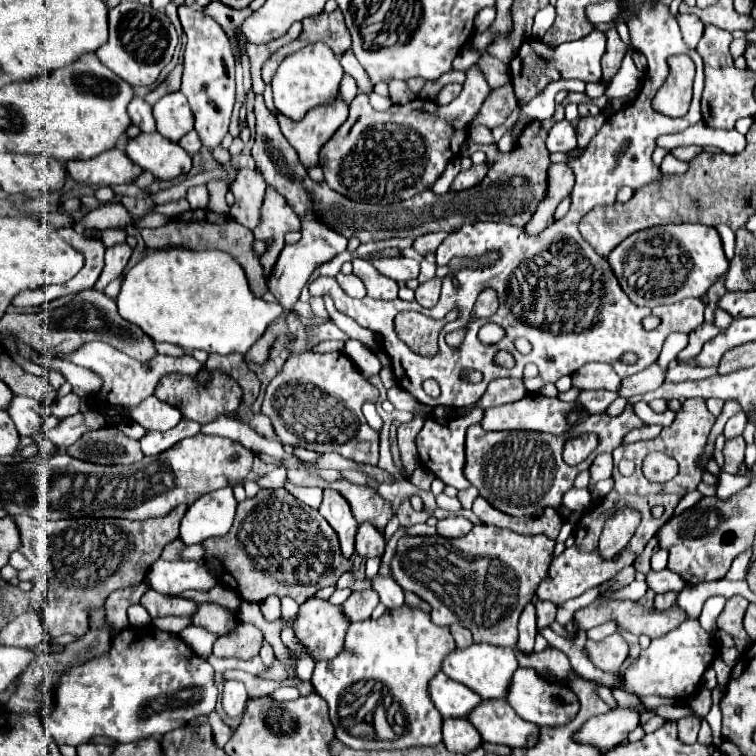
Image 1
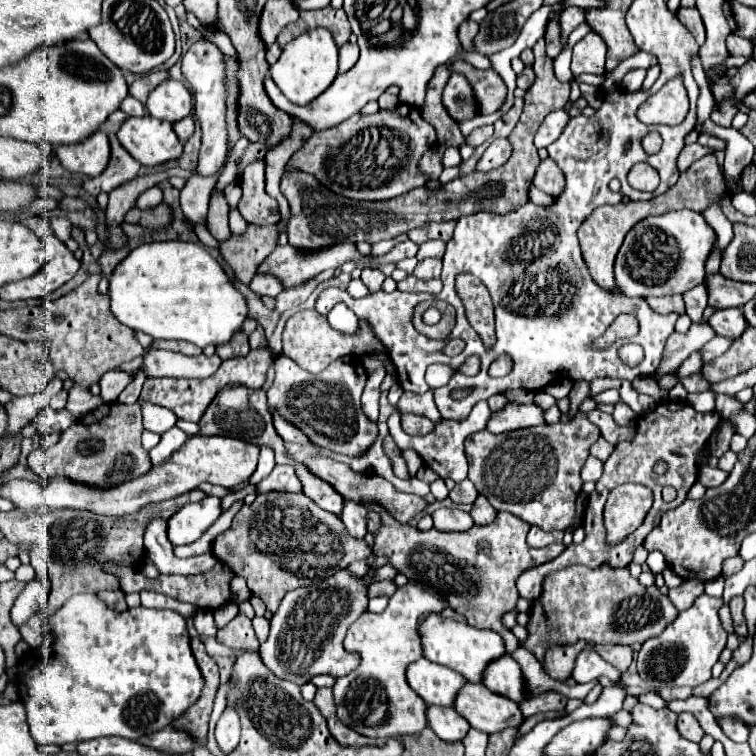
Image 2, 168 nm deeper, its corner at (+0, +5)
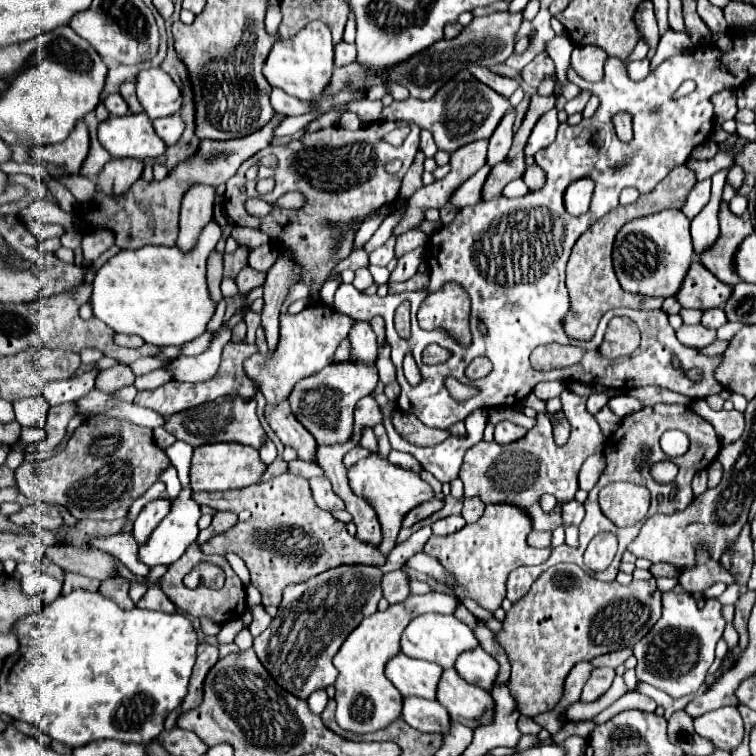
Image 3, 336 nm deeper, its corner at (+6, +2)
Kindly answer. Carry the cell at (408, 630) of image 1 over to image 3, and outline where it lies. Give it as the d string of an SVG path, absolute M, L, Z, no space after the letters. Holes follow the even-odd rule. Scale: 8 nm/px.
M428 593L428 595L410 595L404 603L390 605L386 611L376 611L366 617L344 641L340 651L334 657L334 667L340 671L336 679L336 721L342 729L354 733L372 733L384 729L392 719L400 717L402 695L386 679L384 667L396 651L400 651L400 635L412 617L420 613L440 613L452 615L458 607L458 599L450 593Z

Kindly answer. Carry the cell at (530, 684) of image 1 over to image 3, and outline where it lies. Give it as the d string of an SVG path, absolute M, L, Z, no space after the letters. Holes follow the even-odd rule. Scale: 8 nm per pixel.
M480 647L464 651L456 663L454 669L458 671L458 675L468 681L474 683L486 691L492 689L492 683L498 675L498 663L496 659L492 659L488 653L484 653Z

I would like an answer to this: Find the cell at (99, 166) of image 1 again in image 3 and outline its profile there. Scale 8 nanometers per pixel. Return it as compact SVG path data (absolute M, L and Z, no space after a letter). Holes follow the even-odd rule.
M78 121L68 139L54 145L38 145L30 149L30 155L40 163L54 163L68 173L78 173L88 155L88 129L84 121Z

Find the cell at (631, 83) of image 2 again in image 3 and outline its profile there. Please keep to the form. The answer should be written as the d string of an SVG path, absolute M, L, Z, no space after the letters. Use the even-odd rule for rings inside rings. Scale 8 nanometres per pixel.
M650 59L630 61L628 63L628 73L630 73L630 79L644 79L650 73Z

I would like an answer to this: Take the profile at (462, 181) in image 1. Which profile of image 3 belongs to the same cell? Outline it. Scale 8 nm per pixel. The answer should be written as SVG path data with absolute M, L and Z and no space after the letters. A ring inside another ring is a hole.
M510 109L500 125L496 127L494 135L490 137L490 147L488 147L488 165L494 167L496 163L504 161L508 151L510 151L510 145L512 145L512 125L514 125L514 119L516 119L516 109Z

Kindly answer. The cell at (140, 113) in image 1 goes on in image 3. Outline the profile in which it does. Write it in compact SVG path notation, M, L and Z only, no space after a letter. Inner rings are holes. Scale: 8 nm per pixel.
M110 93L110 95L104 99L104 107L108 109L110 115L126 115L126 113L128 113L128 105L126 105L126 101L122 99L120 93Z

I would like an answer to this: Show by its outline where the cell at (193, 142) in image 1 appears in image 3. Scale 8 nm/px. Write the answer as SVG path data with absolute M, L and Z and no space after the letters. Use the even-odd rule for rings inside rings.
M178 113L168 115L168 117L154 119L152 125L154 125L154 131L158 133L158 137L160 137L166 145L174 145L174 143L180 139L182 131L184 131L184 123L182 123L182 119L180 119Z

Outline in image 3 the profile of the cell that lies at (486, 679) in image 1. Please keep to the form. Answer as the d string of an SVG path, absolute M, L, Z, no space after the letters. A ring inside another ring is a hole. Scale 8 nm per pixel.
M424 613L424 615L414 617L408 623L408 627L404 629L402 639L400 639L400 647L406 655L438 663L442 669L454 667L454 661L460 653L464 653L472 647L478 647L478 645L480 643L476 639L476 635L472 633L472 629L466 623L458 621L454 615L440 615L440 613Z

